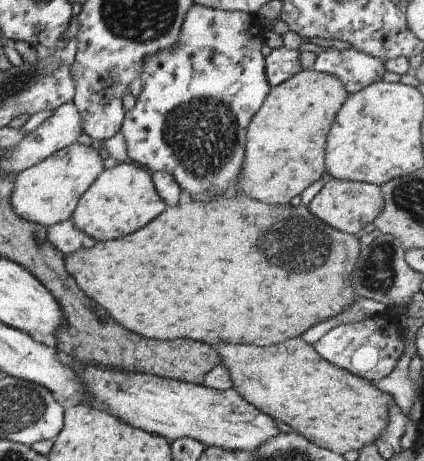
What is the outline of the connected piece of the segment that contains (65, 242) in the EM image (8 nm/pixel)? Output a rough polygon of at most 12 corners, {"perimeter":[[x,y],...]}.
{"perimeter":[[70,218],[48,226],[48,241],[64,256],[97,242]]}

